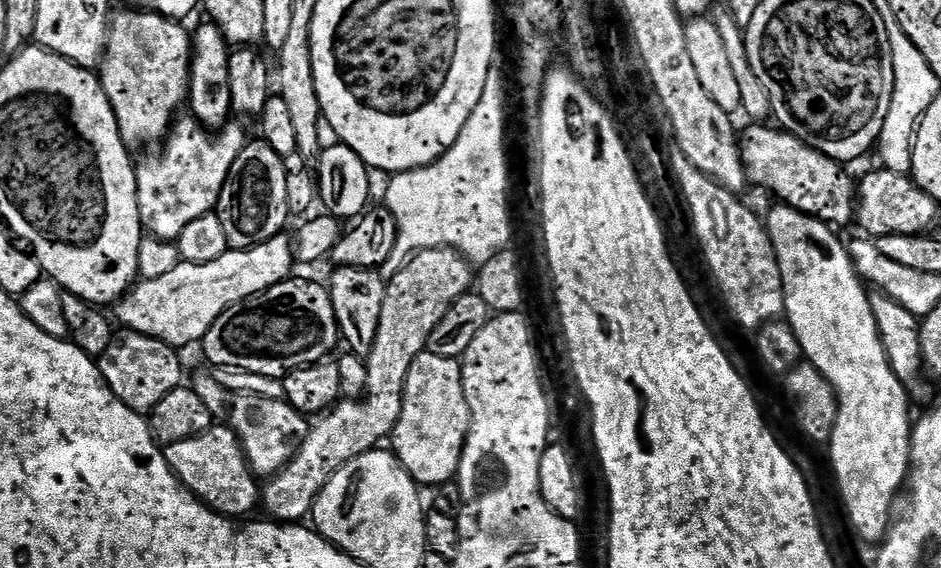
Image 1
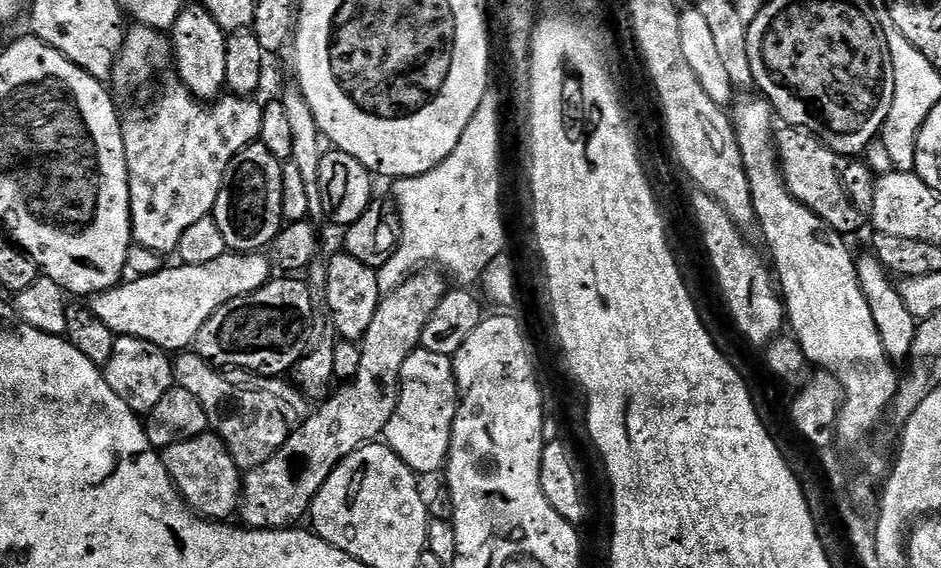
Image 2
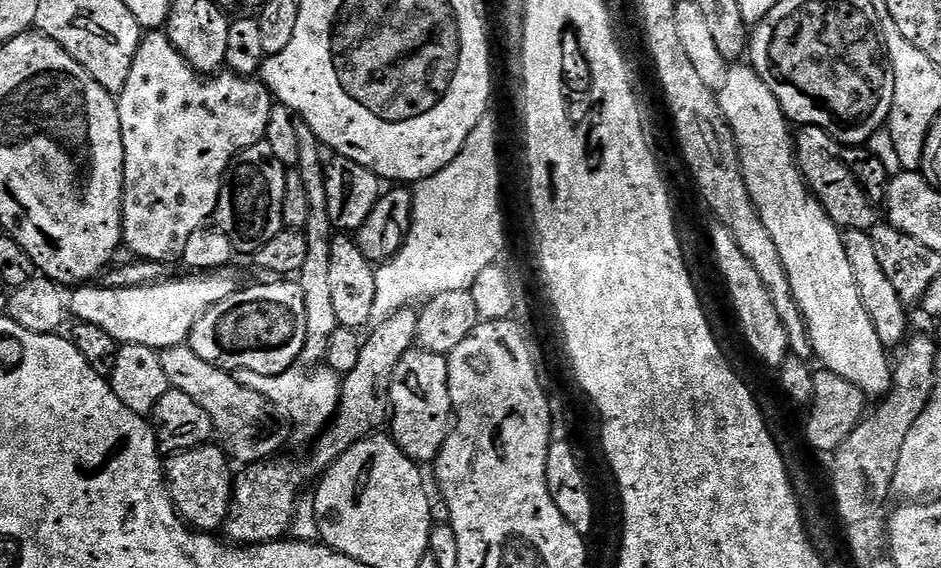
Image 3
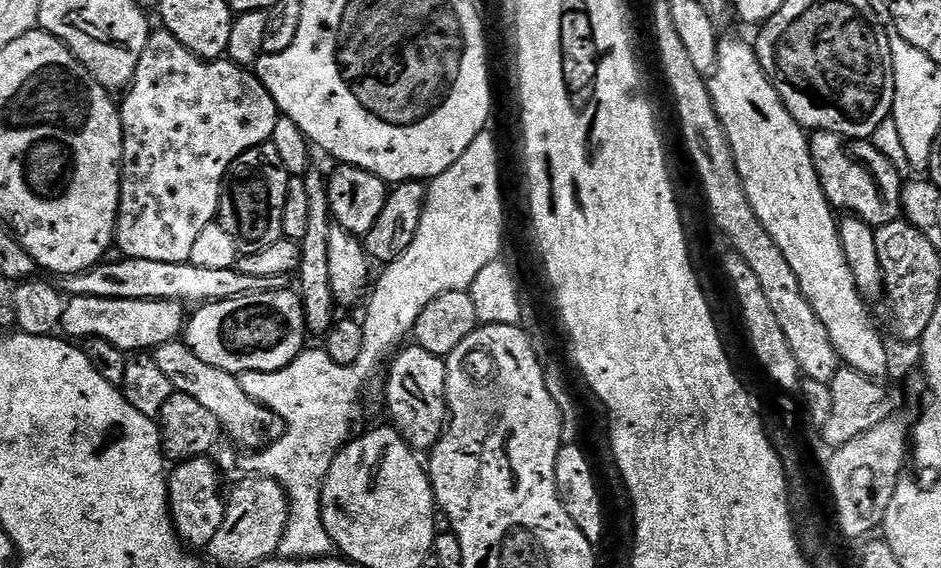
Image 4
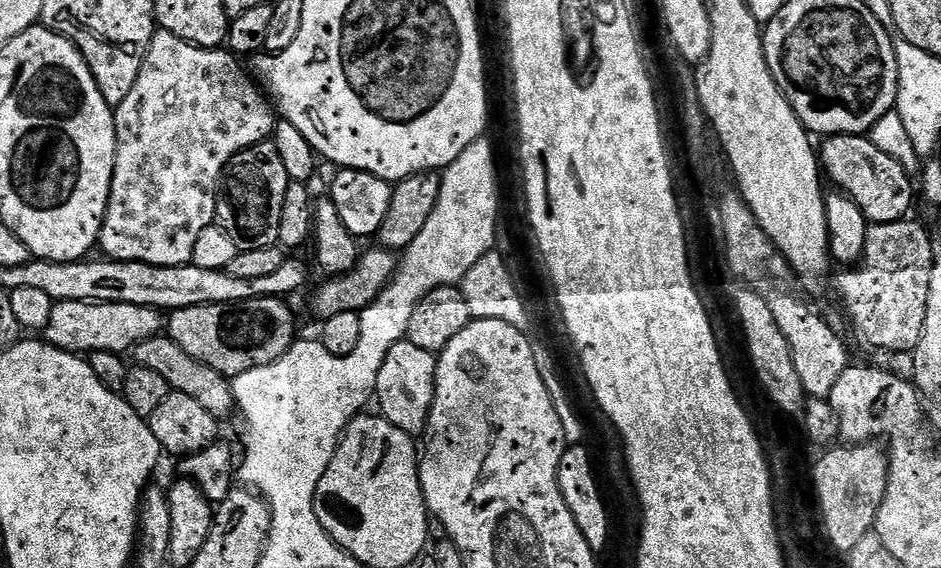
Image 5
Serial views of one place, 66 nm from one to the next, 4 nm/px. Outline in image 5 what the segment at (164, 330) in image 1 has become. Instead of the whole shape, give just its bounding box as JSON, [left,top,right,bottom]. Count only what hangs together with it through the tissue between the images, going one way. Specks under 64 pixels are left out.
[42,301,162,354]

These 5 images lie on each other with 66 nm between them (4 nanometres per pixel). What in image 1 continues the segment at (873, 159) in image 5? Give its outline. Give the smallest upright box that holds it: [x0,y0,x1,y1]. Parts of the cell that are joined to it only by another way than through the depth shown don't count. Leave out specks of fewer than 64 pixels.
[738,122,858,226]

